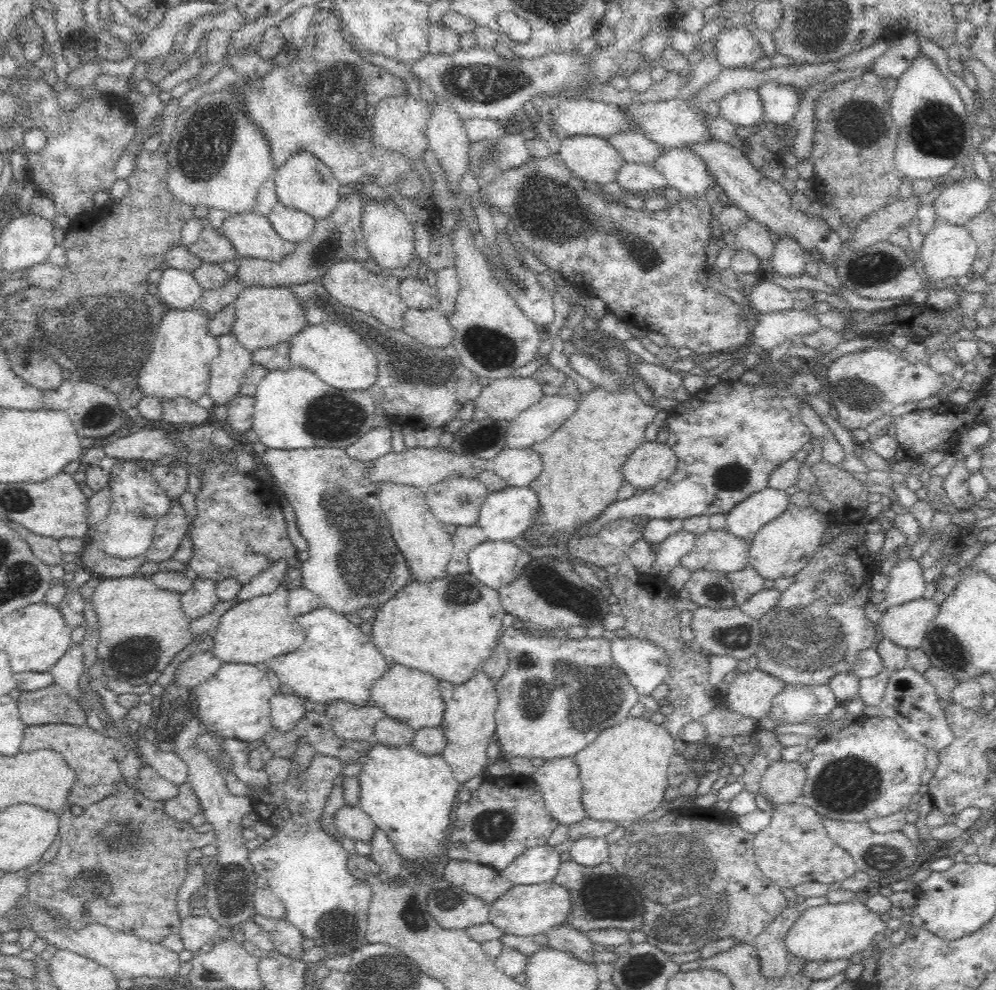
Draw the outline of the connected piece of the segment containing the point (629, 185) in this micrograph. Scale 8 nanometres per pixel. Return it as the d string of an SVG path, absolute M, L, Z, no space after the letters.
M625 162L618 170L615 181L624 191L642 196L647 192L662 192L668 187L667 180L658 169L642 163Z

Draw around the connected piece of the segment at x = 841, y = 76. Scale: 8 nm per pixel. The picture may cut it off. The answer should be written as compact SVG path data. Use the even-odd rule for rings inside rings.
M873 66L868 68L856 67L853 70L838 70L824 83L815 83L798 102L798 112L794 119L789 122L796 130L796 137L793 140L793 153L799 161L810 159L813 149L813 138L815 133L815 125L813 124L815 104L818 97L832 89L835 85L846 82L848 80L858 78L870 70Z

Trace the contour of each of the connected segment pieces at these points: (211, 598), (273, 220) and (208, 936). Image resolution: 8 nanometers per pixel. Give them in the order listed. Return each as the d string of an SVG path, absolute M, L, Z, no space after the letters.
M198 578L191 584L190 590L181 594L181 609L192 620L210 614L219 601L215 581Z
M277 201L273 212L268 216L270 224L278 233L282 240L297 243L306 240L314 230L315 218L309 214L303 213L284 206L280 201Z
M190 914L183 918L179 934L184 949L191 950L194 954L207 949L212 943L212 938L217 936L219 927L208 914L204 916Z

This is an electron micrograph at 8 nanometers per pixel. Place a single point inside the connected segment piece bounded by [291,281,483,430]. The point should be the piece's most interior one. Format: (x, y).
(417, 387)

